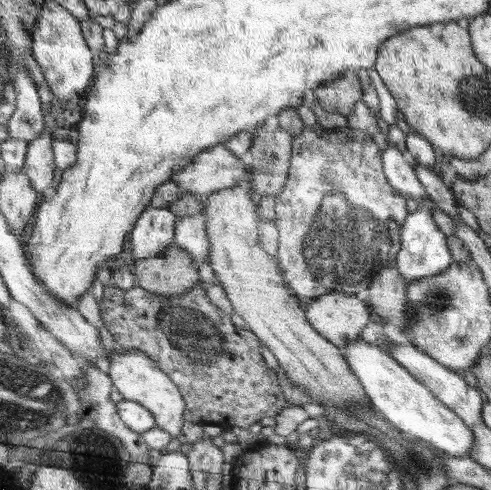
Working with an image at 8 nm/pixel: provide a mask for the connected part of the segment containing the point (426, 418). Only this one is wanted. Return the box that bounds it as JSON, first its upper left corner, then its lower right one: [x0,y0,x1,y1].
[343,338,475,456]

